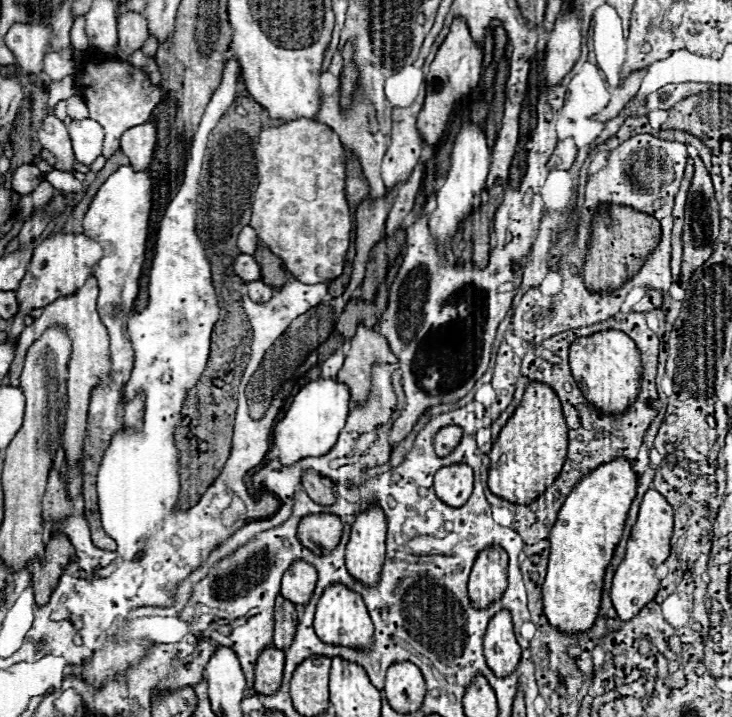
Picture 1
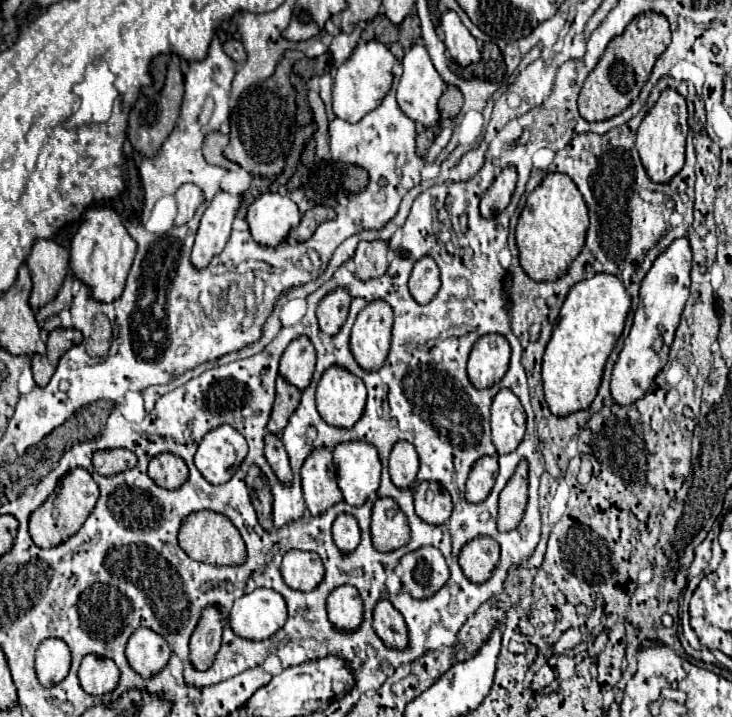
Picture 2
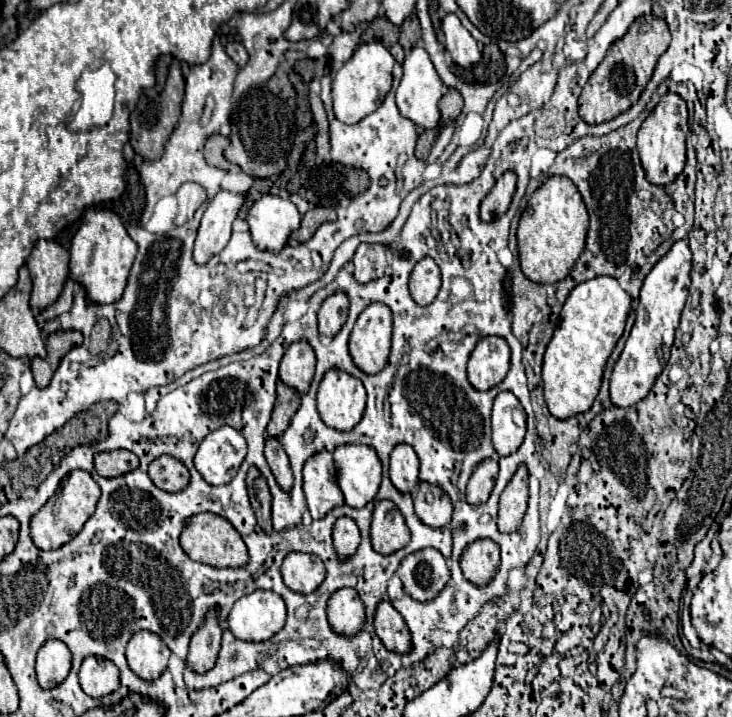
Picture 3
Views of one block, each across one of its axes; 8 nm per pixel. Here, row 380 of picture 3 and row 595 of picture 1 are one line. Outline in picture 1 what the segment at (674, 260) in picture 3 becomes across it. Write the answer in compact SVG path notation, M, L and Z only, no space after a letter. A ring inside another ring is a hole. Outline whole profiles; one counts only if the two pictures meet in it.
M650 488L642 498L636 524L632 526L632 534L626 542L624 558L618 564L618 568L614 572L614 580L612 580L610 598L612 598L612 604L618 612L620 620L630 620L640 608L644 608L656 596L656 592L660 588L660 580L656 578L656 568L670 554L672 522L674 522L672 506L666 502L666 498L660 492Z

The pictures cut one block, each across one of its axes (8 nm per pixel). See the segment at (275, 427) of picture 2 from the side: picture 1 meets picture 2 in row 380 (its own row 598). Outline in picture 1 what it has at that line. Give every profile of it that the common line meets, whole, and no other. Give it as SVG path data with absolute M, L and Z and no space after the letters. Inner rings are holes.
M278 596L274 608L274 646L286 650L296 634L298 626L298 608L290 600Z

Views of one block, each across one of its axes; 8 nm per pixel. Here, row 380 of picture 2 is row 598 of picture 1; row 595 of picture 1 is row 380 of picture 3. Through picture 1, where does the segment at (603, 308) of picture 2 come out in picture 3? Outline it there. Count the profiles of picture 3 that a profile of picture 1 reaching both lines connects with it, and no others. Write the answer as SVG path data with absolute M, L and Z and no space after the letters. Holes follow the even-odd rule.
M608 276L582 282L570 292L554 336L544 352L542 366L544 398L554 418L566 420L590 410L600 390L606 360L624 334L630 302L630 296L620 288L618 280Z

